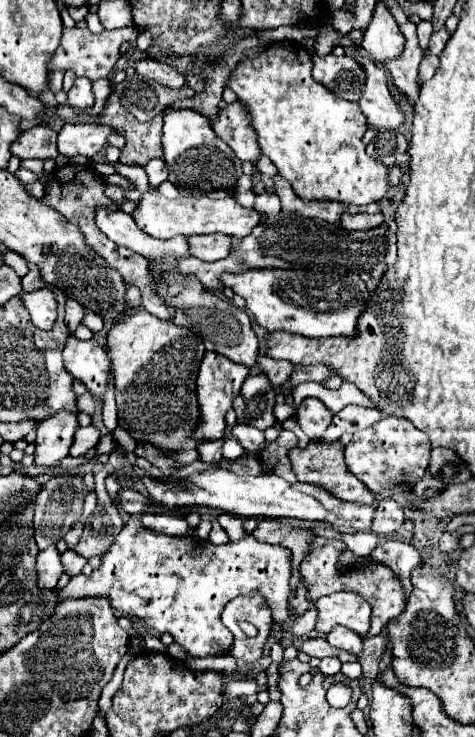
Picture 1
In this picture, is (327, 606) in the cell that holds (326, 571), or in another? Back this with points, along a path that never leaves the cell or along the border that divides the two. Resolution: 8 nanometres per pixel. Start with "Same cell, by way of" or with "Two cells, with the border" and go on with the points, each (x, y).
Two cells, with the border (315, 602), (323, 595), (335, 594), (337, 591), (350, 591), (362, 596), (372, 607), (371, 628), (365, 636)

